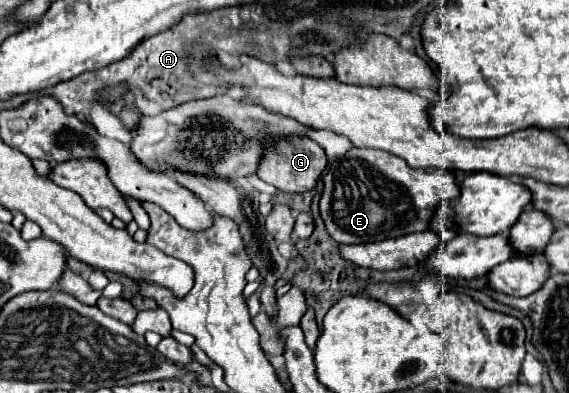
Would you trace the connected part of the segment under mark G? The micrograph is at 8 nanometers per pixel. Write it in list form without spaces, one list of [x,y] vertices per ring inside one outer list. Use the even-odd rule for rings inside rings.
[[[291,138],[281,140],[281,142],[277,142],[277,146],[269,146],[265,156],[267,158],[263,158],[257,176],[283,192],[299,192],[299,194],[309,192],[317,184],[319,176],[323,174],[323,170],[327,166],[325,150],[311,138],[293,138],[293,142],[291,142]]]

